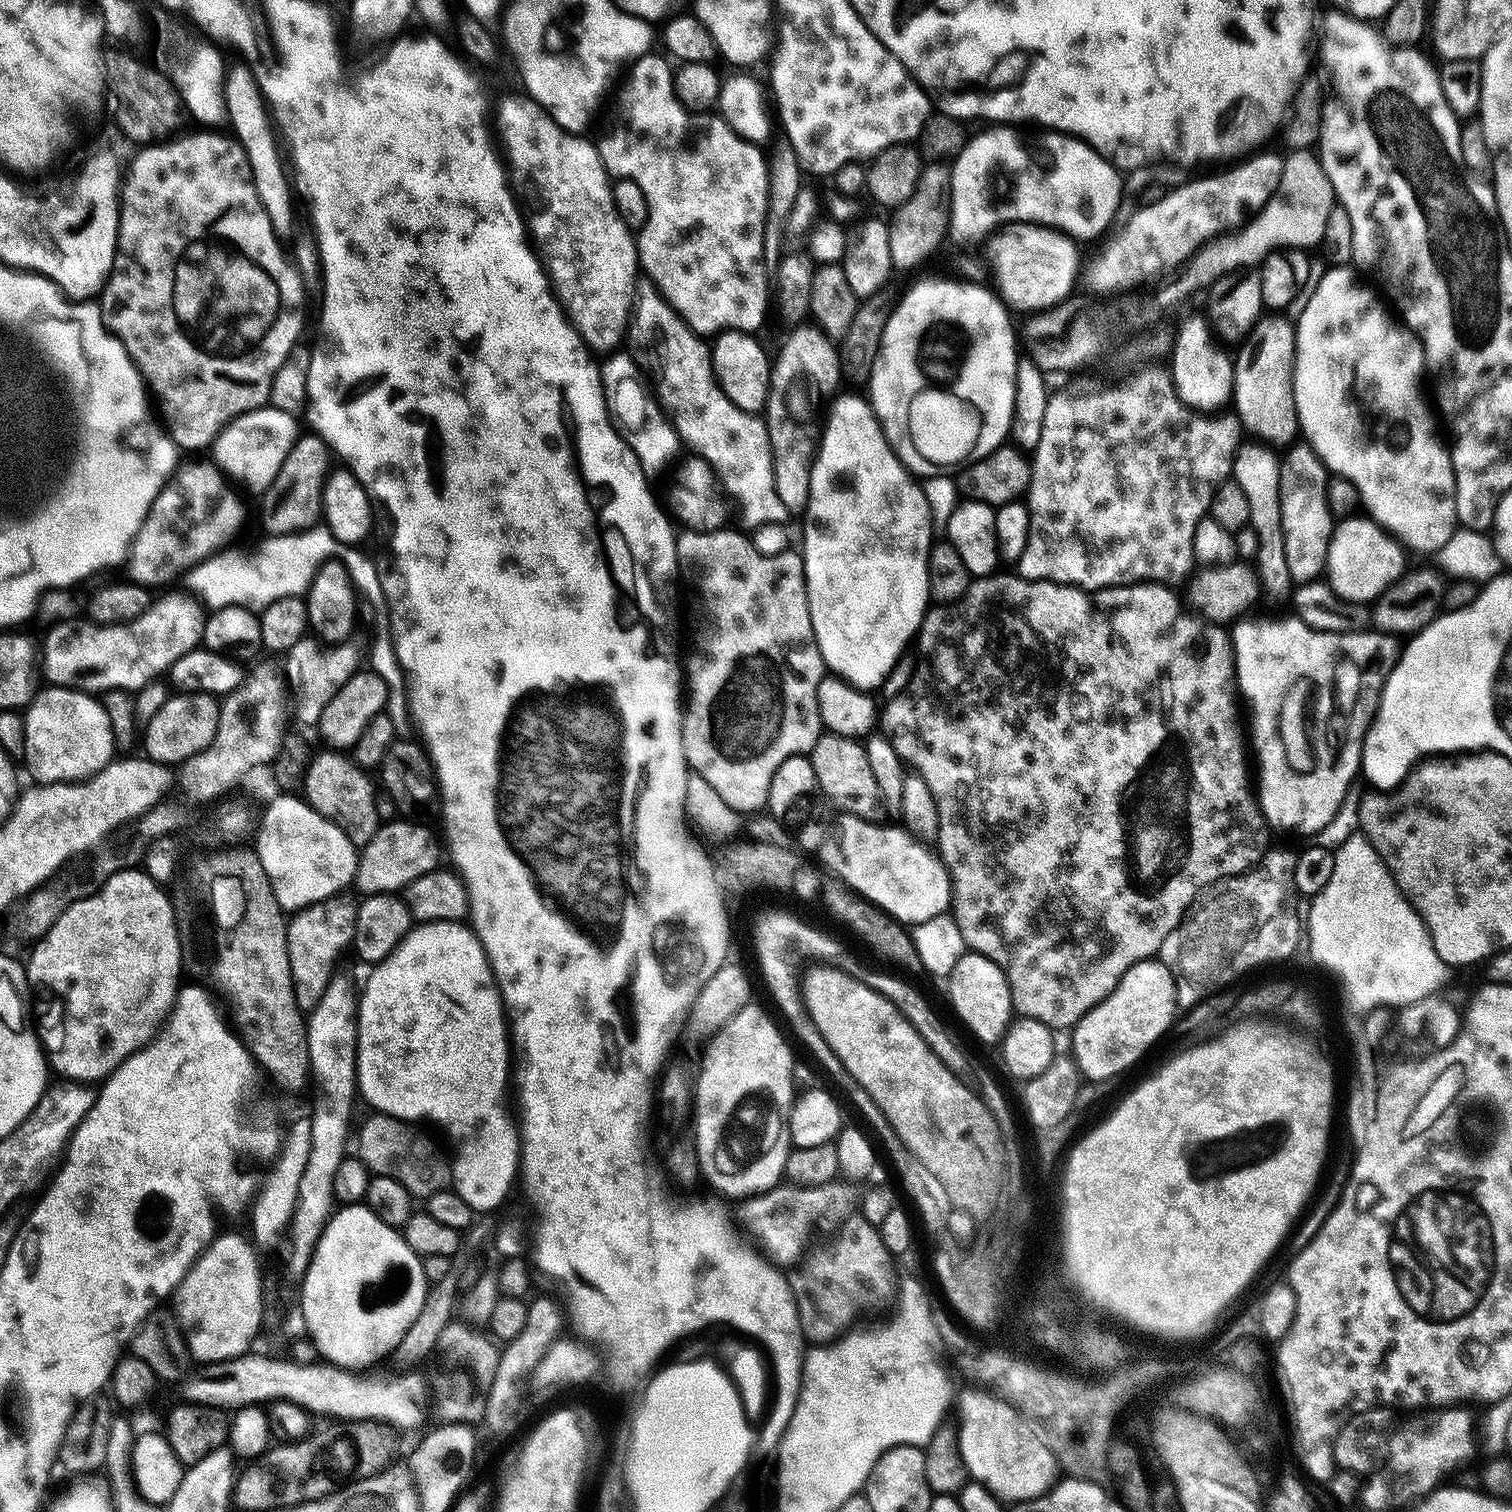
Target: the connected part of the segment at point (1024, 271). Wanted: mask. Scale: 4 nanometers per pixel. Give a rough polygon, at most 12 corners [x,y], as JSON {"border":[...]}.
{"border":[[1006,226],[988,246],[1009,309],[1042,313],[1071,296],[1077,241]]}

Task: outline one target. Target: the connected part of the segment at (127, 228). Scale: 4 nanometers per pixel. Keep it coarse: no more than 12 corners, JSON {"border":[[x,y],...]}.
{"border":[[220,130],[146,143],[100,317],[177,449],[265,407],[304,284]]}

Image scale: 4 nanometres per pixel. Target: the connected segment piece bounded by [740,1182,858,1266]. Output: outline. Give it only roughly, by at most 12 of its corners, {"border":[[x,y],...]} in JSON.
{"border":[[848,1182],[777,1186],[740,1216],[777,1266],[858,1204]]}

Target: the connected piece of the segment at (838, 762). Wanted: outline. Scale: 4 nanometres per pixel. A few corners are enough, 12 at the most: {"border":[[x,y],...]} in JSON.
{"border":[[821,734],[816,787],[845,813],[881,815],[860,740]]}

